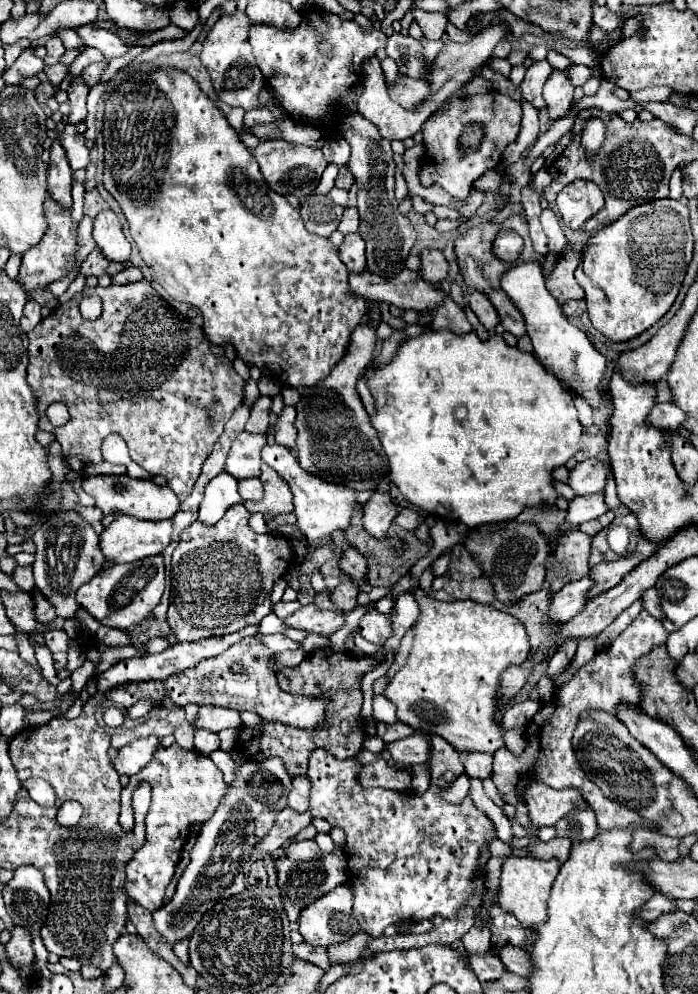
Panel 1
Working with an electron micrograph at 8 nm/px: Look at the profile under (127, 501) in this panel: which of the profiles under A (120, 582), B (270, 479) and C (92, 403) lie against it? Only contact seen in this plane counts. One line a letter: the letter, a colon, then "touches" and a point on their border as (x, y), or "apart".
A: apart
B: apart
C: touches (104, 475)

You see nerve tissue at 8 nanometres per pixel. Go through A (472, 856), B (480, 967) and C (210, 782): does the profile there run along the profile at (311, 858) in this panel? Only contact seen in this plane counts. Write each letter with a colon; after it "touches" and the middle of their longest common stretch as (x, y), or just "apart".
A: touches (346, 864)
B: apart
C: apart

